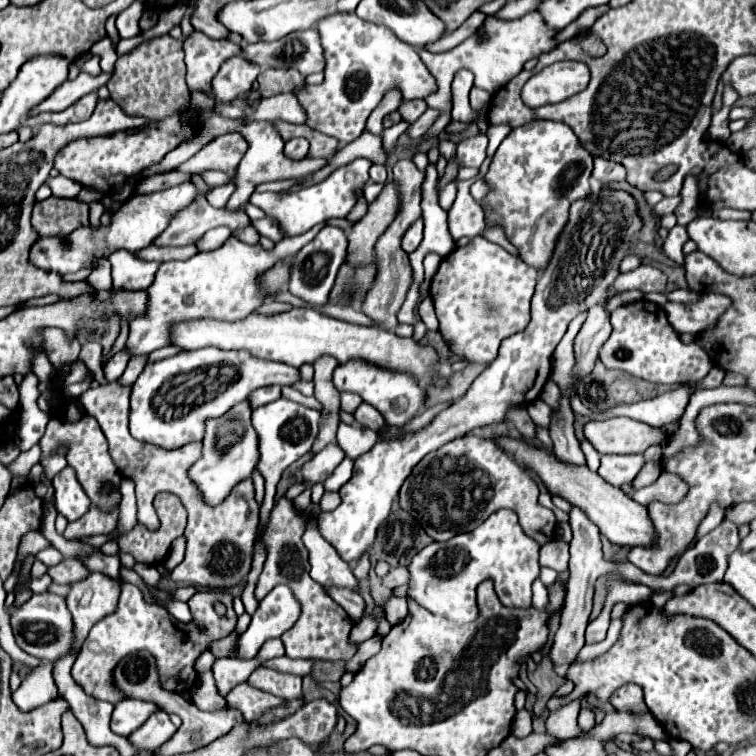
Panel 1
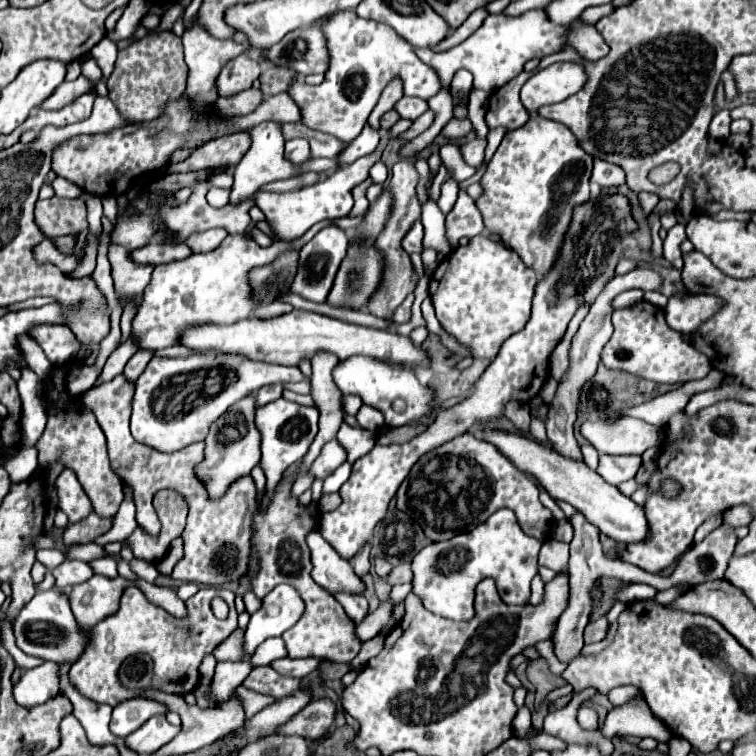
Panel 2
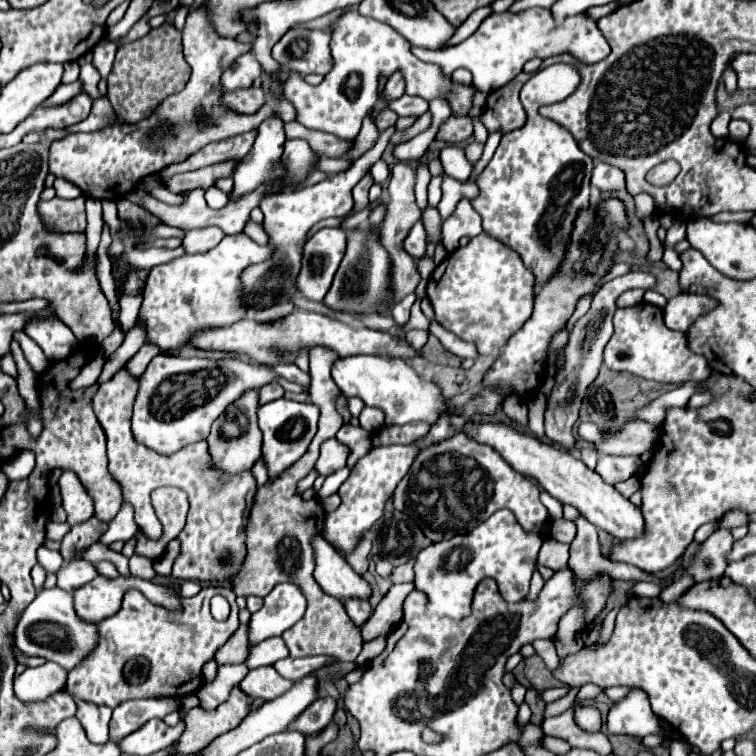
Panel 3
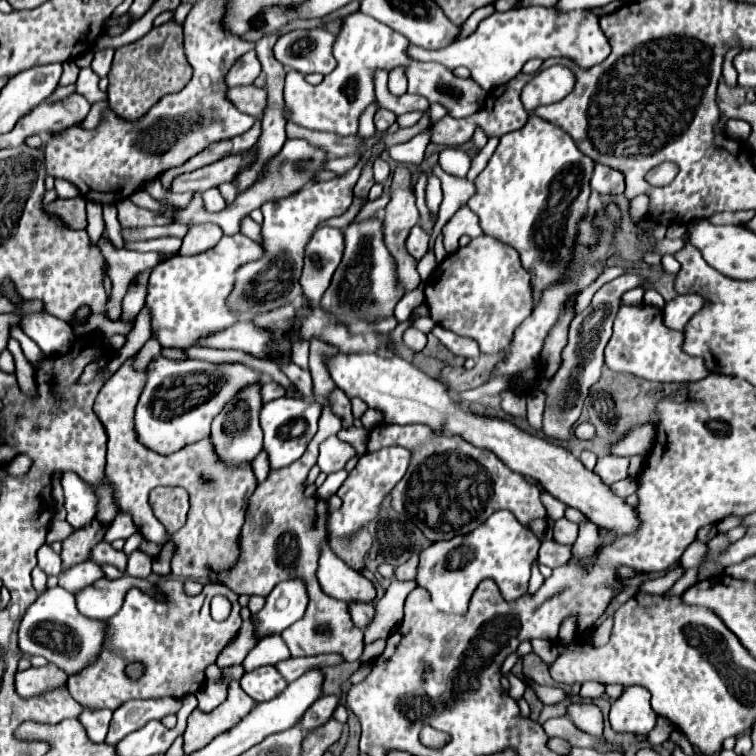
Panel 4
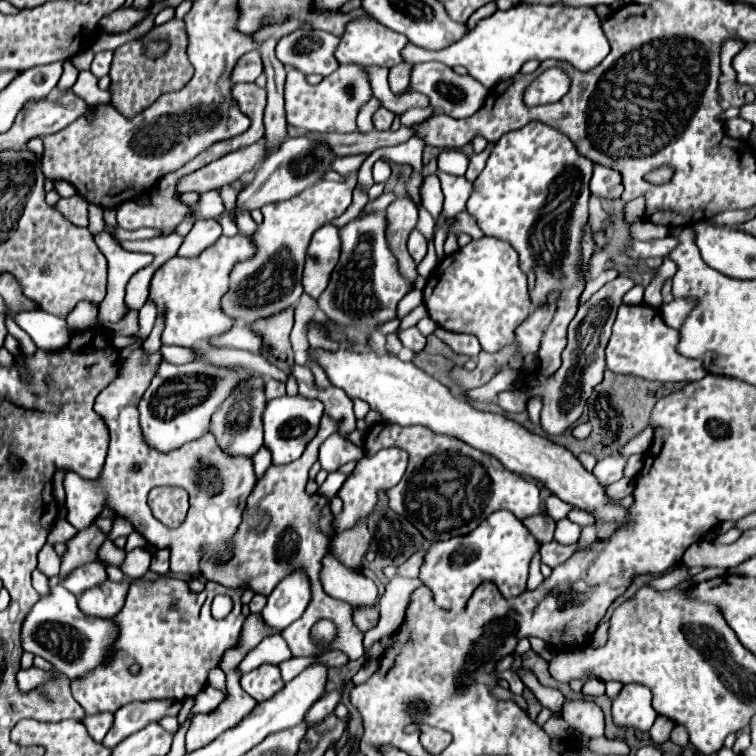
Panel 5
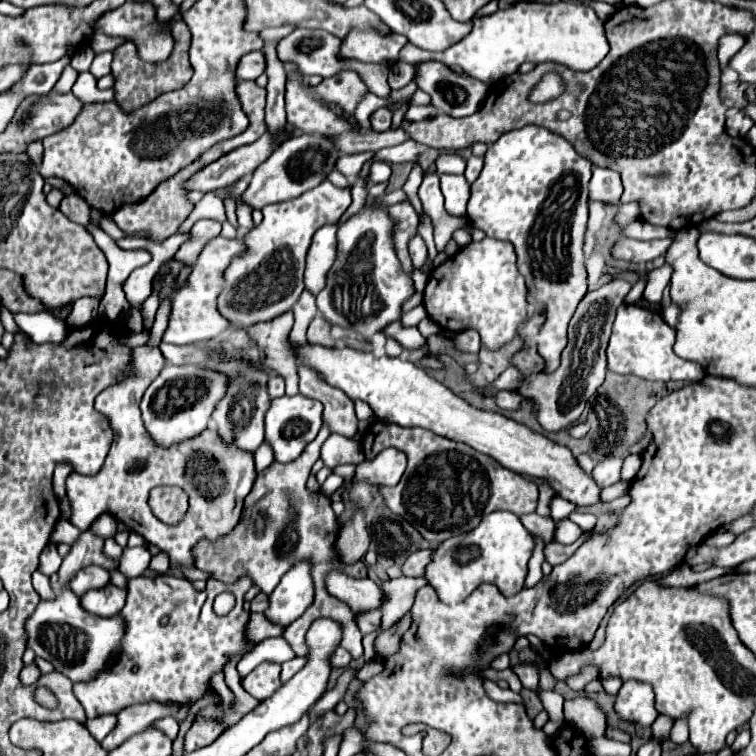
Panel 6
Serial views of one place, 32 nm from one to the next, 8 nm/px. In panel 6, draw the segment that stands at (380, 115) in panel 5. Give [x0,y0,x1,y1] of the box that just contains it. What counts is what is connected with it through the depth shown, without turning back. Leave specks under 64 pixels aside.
[370,108,392,132]

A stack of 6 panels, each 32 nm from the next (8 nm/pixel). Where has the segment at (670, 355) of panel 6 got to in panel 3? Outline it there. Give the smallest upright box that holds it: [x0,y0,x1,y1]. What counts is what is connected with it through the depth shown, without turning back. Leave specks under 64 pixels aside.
[604,304,710,382]

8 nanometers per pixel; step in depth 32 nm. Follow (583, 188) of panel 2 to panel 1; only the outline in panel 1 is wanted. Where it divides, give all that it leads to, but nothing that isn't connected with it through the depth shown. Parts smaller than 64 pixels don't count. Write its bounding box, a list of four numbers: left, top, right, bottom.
[480,120,592,274]

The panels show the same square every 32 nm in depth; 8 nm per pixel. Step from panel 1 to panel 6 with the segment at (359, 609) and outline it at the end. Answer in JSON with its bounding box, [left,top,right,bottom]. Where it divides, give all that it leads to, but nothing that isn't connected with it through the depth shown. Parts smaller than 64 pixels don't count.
[356,612,382,634]

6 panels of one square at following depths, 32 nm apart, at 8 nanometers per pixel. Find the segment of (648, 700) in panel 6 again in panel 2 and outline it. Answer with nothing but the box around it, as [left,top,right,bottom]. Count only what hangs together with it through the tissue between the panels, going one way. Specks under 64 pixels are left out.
[600,694,672,742]

